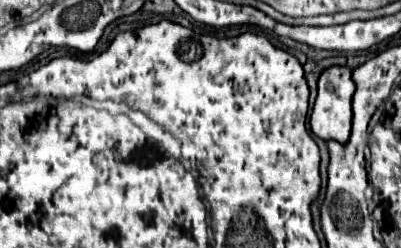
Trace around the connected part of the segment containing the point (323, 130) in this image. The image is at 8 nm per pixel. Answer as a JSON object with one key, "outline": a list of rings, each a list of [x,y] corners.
{"outline":[[[332,66],[322,72],[318,80],[318,98],[310,116],[310,128],[318,138],[322,138],[324,142],[348,142],[352,122],[352,94],[354,82],[350,68]]]}

